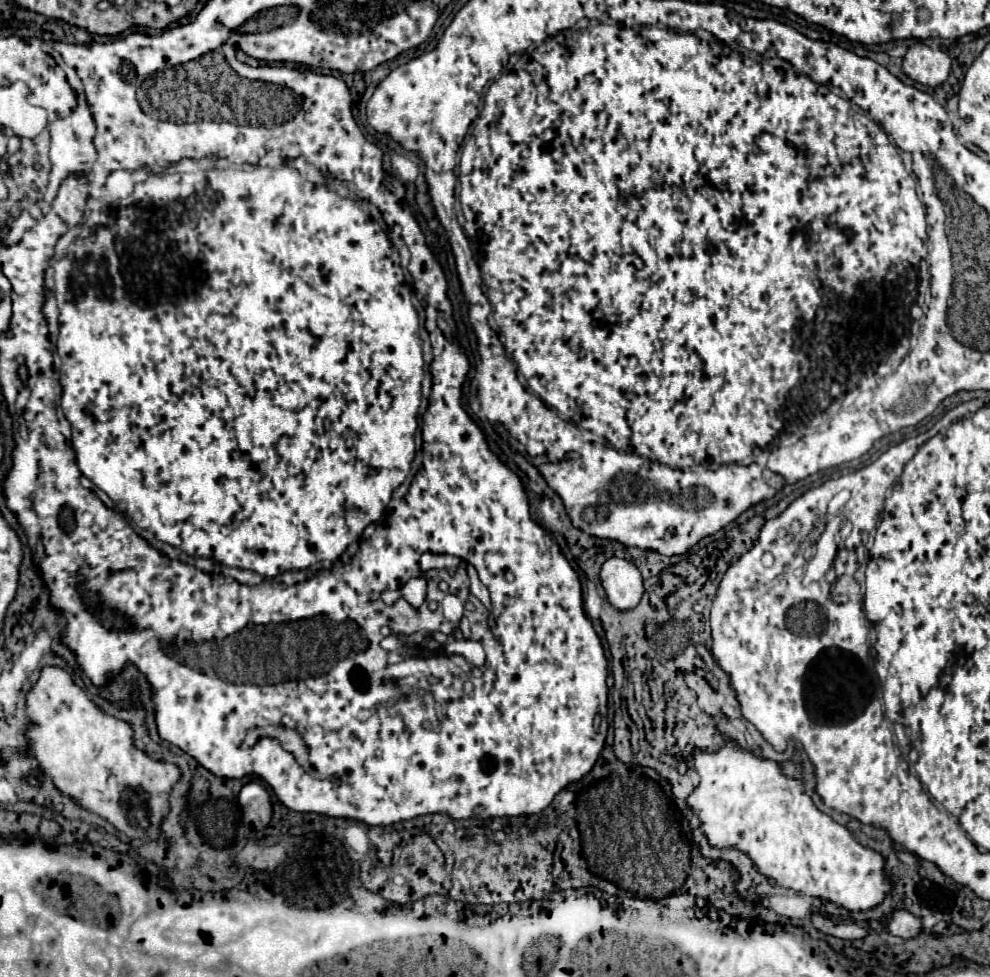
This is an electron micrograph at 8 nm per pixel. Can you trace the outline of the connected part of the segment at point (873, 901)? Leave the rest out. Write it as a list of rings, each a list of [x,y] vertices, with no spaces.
[[[729,741],[715,753],[695,751],[693,767],[701,779],[699,787],[687,801],[699,813],[701,831],[707,835],[711,845],[737,847],[757,863],[759,871],[767,875],[771,883],[827,899],[849,911],[865,911],[883,901],[887,895],[887,881],[883,881],[883,857],[859,845],[847,827],[817,811],[811,797],[801,791],[801,781],[785,777],[779,763],[757,759],[753,753],[747,753]]]

